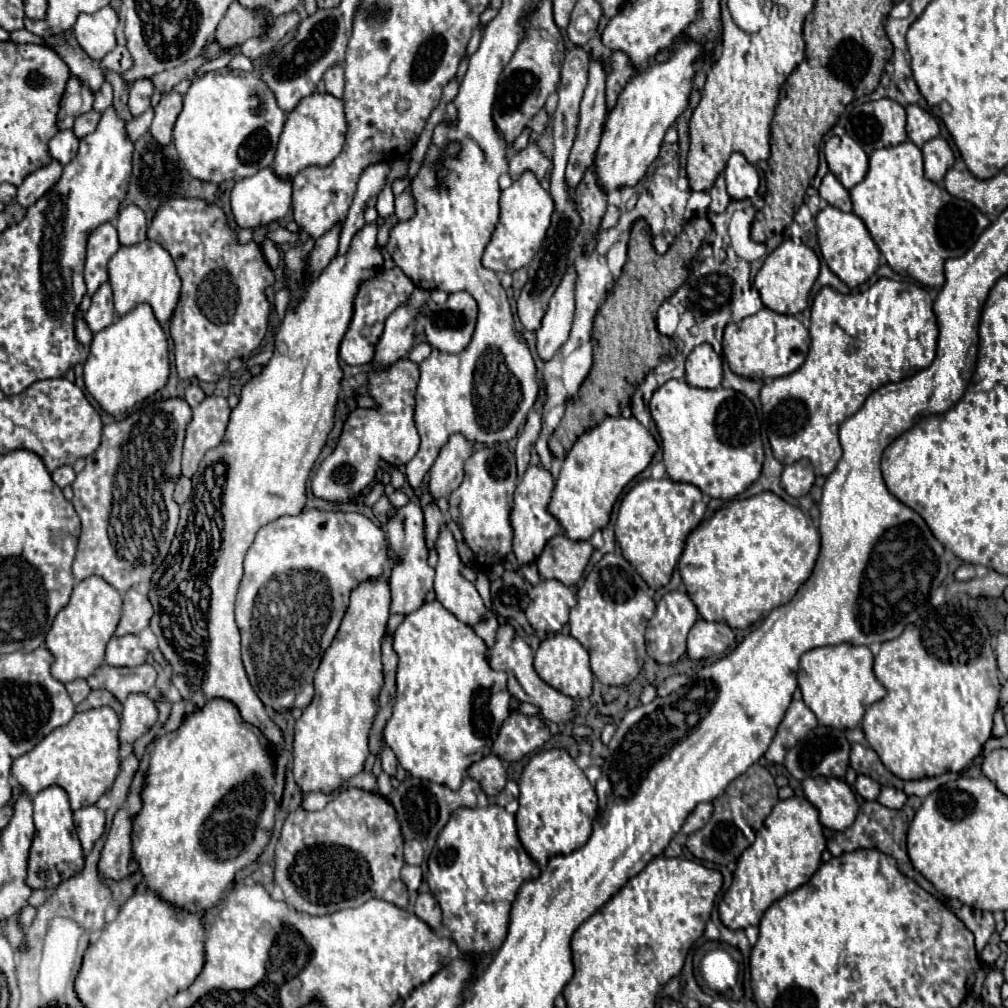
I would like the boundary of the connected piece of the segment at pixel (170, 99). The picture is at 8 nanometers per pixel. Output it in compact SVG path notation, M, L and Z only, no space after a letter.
M180 93L164 95L154 111L156 115L150 125L150 133L152 137L156 137L156 141L160 141L160 145L168 145L172 141L172 129L174 129L176 117L182 111L182 95Z

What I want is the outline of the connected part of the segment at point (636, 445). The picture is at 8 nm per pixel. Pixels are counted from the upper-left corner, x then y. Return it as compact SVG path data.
M606 417L600 425L580 435L574 447L568 451L548 511L560 521L570 539L590 539L594 531L608 525L616 499L624 487L648 467L656 449L658 443L650 431L642 427L634 417Z

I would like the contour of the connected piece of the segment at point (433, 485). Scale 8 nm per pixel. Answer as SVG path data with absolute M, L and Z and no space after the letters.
M452 435L430 469L428 489L434 499L448 497L464 477L464 461L472 453L472 443L464 435Z

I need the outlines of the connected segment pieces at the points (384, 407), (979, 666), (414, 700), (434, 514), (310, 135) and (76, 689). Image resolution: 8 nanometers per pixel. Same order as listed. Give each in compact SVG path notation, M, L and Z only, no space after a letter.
M408 357L392 363L390 367L370 371L368 395L376 401L376 407L358 407L348 415L334 451L322 461L318 471L312 475L310 489L314 497L326 499L330 503L356 501L376 479L380 459L388 461L390 465L406 465L418 453L420 433L414 423L414 393L418 379L420 367Z
M948 603L948 605L942 605L940 609L934 609L932 613L928 613L926 619L920 619L916 621L916 625L908 625L904 629L904 633L892 641L884 641L882 647L880 647L880 653L874 657L874 673L876 673L876 679L886 687L886 697L872 703L866 713L864 713L864 719L862 719L862 729L864 729L864 735L866 735L866 741L870 743L870 747L878 753L880 761L900 779L924 779L924 777L938 777L942 773L948 773L948 771L962 771L966 769L966 765L982 751L982 745L986 743L986 739L992 735L992 715L996 711L996 705L998 705L998 697L1000 697L1000 679L998 679L998 669L996 669L996 653L992 649L992 643L990 643L990 633L986 629L986 625L982 623L982 619L972 613L970 609L964 609L960 605L954 605L954 603Z
M426 601L416 613L404 617L394 633L394 651L398 655L398 689L392 717L384 727L384 741L410 775L456 791L462 785L466 769L492 751L500 725L510 715L512 695L506 687L508 677L488 665L488 647L474 629L460 623L438 601Z
M430 503L424 507L424 533L428 549L436 547L436 537L440 535L440 525L444 525L444 515L440 513L438 505Z
M324 91L304 97L304 101L300 101L300 105L296 105L296 109L286 117L274 159L274 171L282 177L294 177L308 165L328 165L340 153L346 129L348 123L344 119L344 101L340 97L332 97L332 93Z
M76 679L76 681L66 683L66 691L68 691L68 695L72 697L74 703L80 703L90 693L90 687L88 687L88 683L84 679Z

